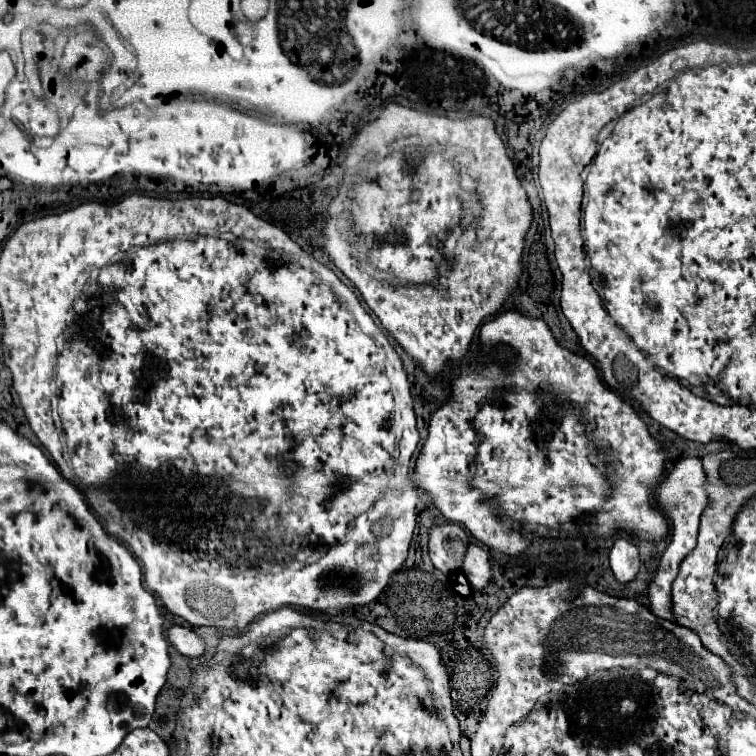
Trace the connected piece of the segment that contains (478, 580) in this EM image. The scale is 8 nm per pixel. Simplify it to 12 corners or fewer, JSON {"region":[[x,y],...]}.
{"region":[[470,544],[462,572],[474,590],[492,578],[488,554]]}

